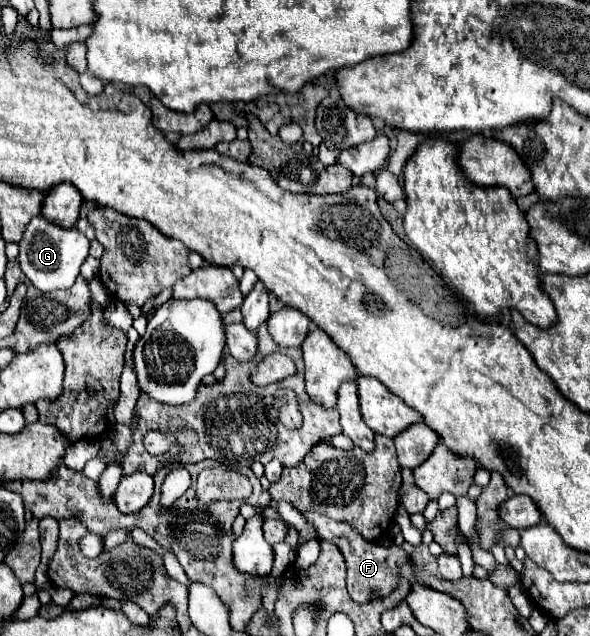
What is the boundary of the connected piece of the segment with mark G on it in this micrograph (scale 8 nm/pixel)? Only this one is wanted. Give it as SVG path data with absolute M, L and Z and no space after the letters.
M34 217L20 241L20 267L32 285L40 291L58 291L70 289L80 275L80 267L88 257L90 241L78 229L64 229L54 223L48 223L44 217Z

